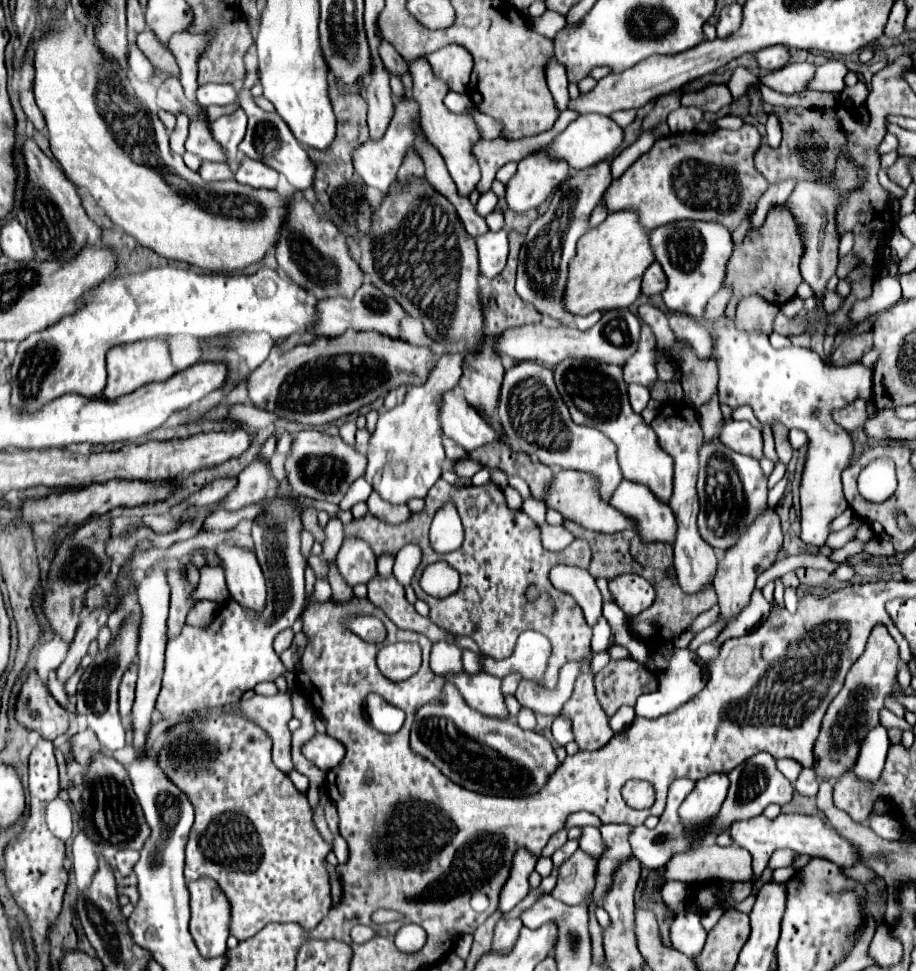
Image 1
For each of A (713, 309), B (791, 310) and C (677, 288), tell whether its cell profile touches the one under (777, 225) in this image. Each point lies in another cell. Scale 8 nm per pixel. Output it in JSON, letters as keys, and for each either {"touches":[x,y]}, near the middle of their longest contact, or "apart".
{"A":{"touches":[731,296]},"B":{"touches":[787,300]},"C":{"touches":[726,265]}}

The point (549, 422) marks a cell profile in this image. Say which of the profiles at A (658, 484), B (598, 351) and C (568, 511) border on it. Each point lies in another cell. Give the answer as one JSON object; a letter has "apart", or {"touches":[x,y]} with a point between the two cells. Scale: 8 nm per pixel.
{"A":{"touches":[587,425]},"B":{"touches":[536,361]},"C":{"touches":[592,474]}}

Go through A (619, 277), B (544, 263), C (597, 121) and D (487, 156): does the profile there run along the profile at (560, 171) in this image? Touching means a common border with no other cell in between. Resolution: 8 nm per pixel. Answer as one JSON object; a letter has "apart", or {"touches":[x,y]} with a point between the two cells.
{"A":"apart","B":{"touches":[562,183]},"C":{"touches":[559,161]},"D":{"touches":[525,156]}}

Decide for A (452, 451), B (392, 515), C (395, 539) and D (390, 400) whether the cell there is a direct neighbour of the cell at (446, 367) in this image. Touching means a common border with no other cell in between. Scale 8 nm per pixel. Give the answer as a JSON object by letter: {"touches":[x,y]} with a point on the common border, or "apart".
{"A":{"touches":[444,448]},"B":{"touches":[386,499]},"C":{"touches":[431,487]},"D":{"touches":[400,401]}}

